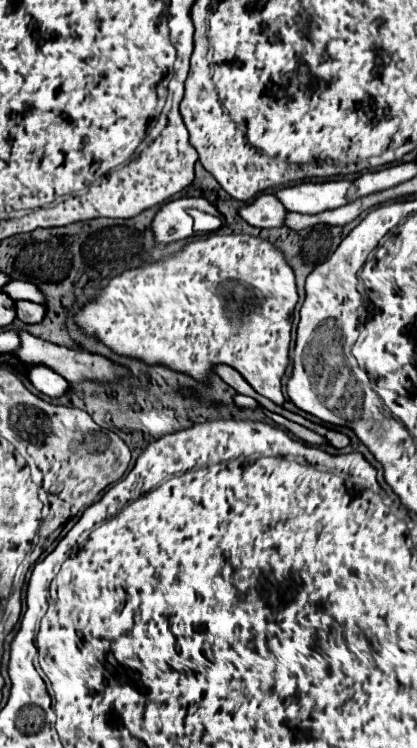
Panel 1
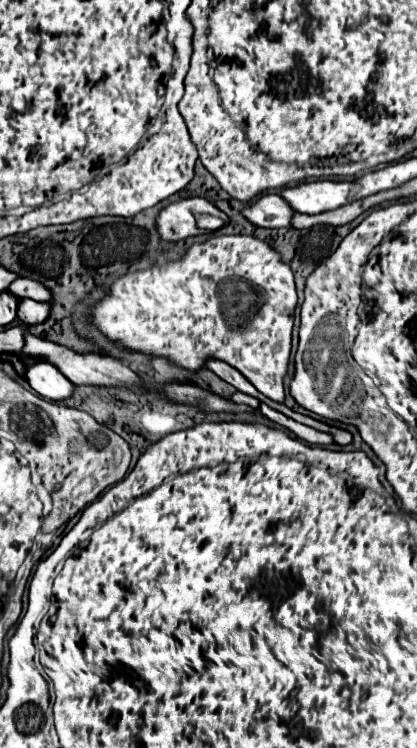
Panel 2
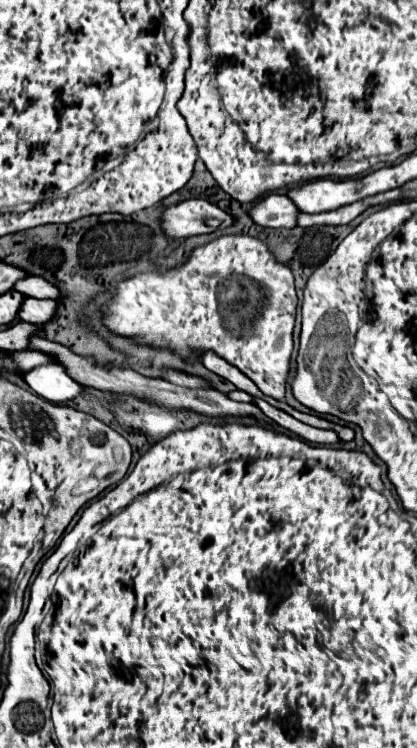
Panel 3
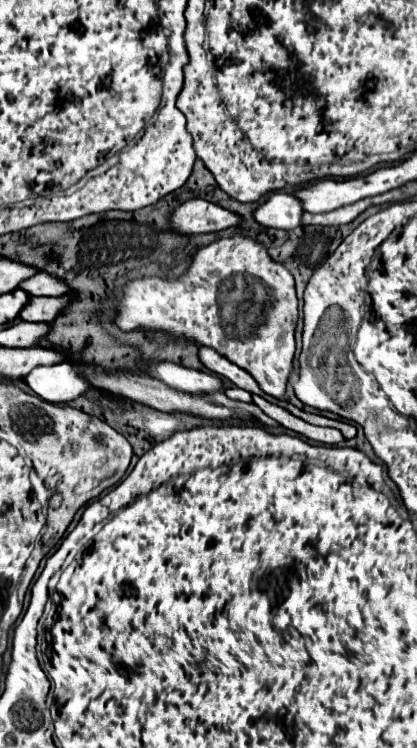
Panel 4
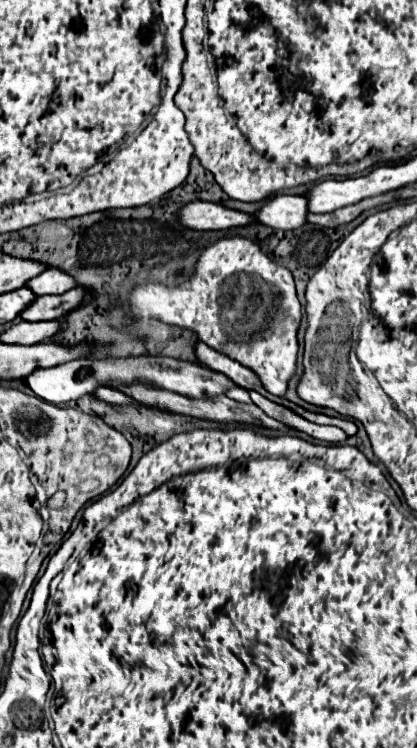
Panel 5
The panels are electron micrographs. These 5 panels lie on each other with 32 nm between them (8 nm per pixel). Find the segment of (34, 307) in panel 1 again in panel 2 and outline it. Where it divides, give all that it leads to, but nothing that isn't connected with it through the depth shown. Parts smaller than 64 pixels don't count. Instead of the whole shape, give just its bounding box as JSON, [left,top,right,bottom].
[18,300,52,324]

